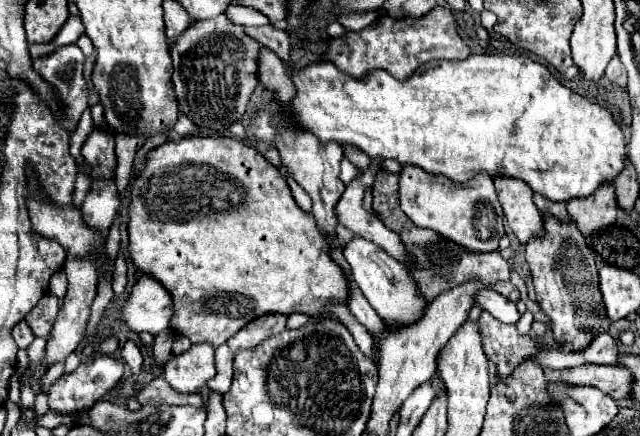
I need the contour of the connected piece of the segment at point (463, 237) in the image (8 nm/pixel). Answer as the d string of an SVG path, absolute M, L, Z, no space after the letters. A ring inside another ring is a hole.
M404 166L398 176L400 206L414 224L420 228L430 228L470 252L492 252L498 248L498 240L504 236L504 212L496 198L494 182L488 174L476 174L474 188L438 178L416 166Z

